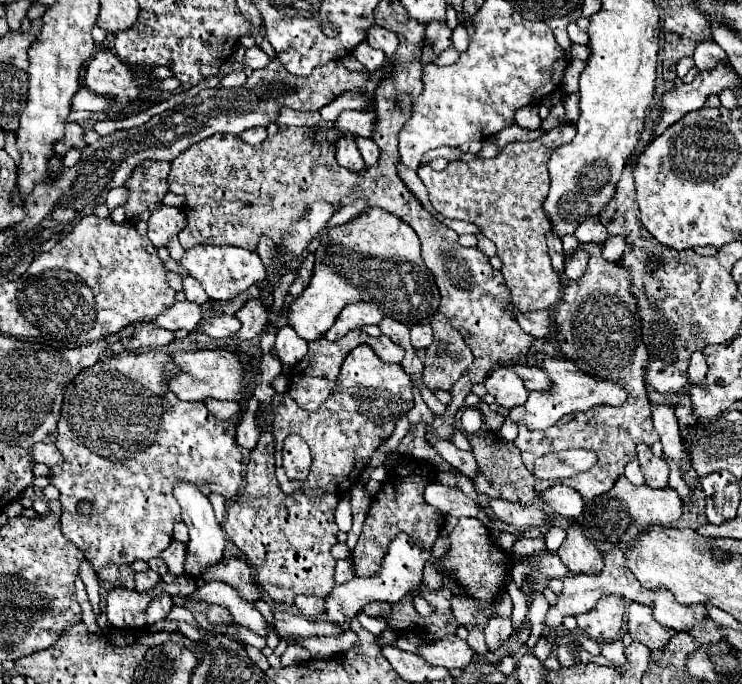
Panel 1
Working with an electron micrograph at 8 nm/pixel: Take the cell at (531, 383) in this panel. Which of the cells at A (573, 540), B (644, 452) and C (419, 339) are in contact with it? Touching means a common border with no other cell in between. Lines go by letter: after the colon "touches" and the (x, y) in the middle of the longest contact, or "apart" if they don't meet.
A: apart
B: apart
C: apart

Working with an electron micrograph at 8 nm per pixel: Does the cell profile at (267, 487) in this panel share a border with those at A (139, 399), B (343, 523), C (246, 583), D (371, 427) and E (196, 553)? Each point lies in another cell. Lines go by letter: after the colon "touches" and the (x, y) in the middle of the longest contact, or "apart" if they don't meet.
A: touches (240, 485)
B: touches (334, 515)
C: touches (254, 574)
D: touches (274, 465)
E: touches (224, 532)

